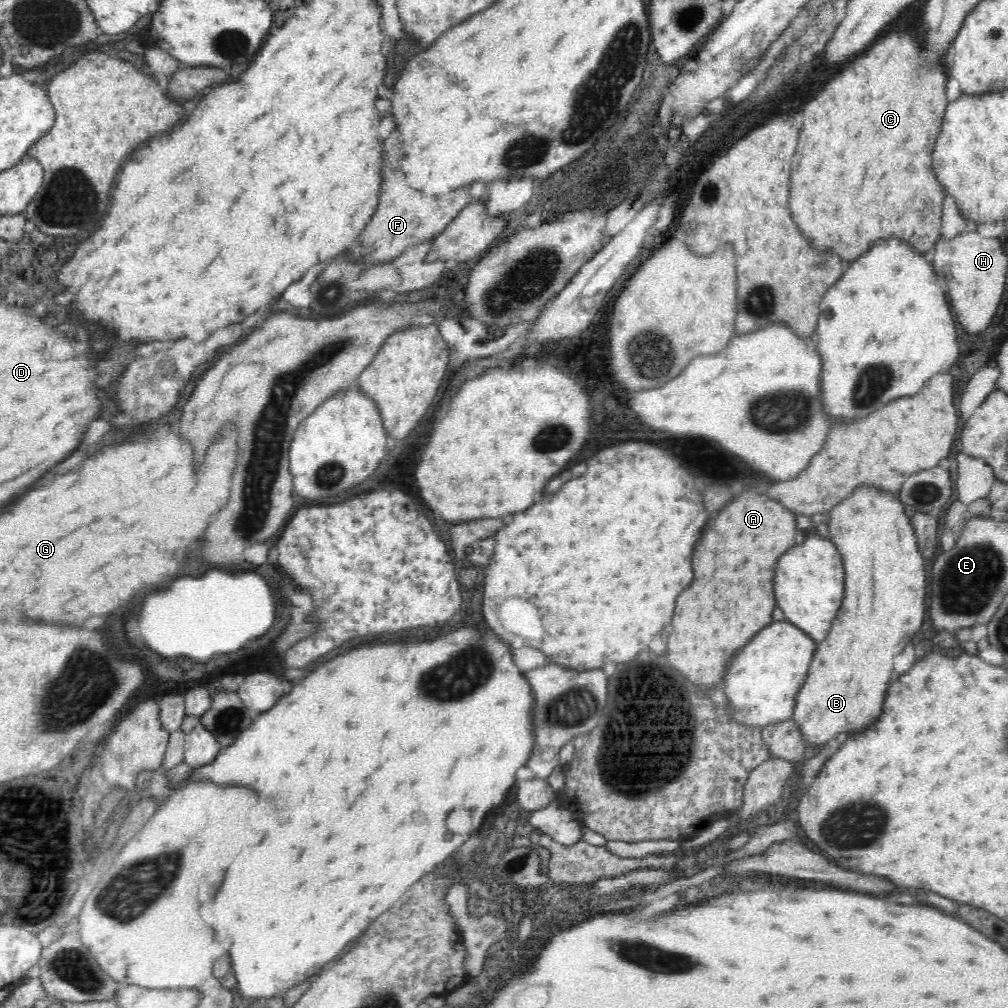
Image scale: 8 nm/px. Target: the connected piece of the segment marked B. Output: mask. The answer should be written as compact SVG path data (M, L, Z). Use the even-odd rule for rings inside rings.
M863 483L827 513L827 525L828 538L836 545L844 562L845 593L828 636L817 646L791 715L804 739L808 740L808 746L820 747L838 734L860 732L878 718L894 658L908 646L926 614L925 557L918 548L911 519L904 513L904 503L896 493Z

